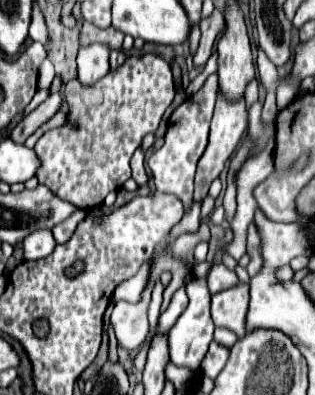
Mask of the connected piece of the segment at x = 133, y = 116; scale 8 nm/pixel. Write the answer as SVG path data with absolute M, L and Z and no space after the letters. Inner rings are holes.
M142 53L142 55L132 55L120 65L118 69L110 71L104 79L94 83L92 87L82 85L78 79L72 79L64 85L64 101L68 109L66 121L78 121L78 129L70 127L72 123L64 123L64 127L56 127L46 131L40 141L36 143L34 151L42 159L42 169L36 175L40 183L50 187L60 199L70 201L72 205L80 207L66 221L56 225L52 229L53 237L57 244L63 244L73 235L78 223L87 216L86 210L94 209L102 205L106 195L110 191L118 191L124 181L130 179L130 159L136 147L140 145L142 137L146 133L154 133L164 117L164 111L174 99L174 81L172 81L172 71L170 65L152 53Z

